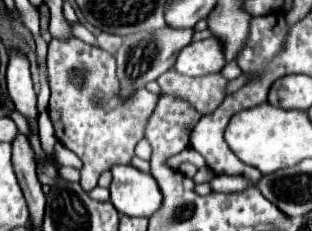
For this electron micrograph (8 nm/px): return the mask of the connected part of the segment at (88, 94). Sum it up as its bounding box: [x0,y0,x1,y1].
[48,37,158,191]

